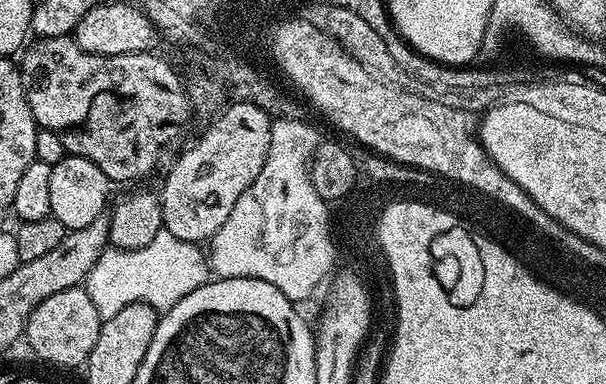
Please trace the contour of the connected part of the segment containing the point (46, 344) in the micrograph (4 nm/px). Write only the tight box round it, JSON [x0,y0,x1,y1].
[25,287,103,367]

